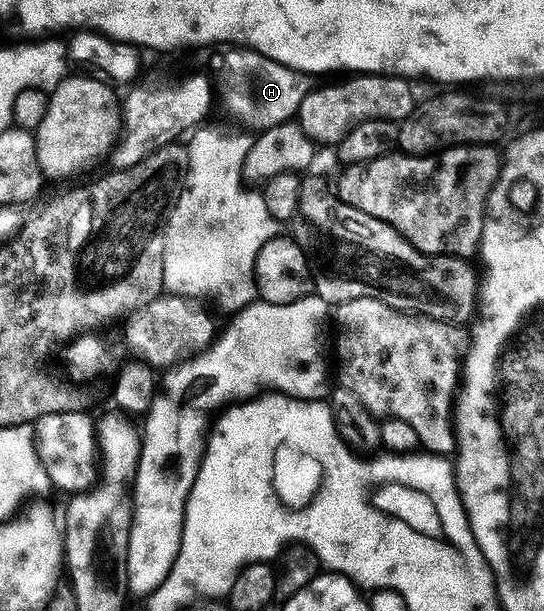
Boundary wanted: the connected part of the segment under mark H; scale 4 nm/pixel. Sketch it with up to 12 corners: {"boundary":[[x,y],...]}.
{"boundary":[[255,50],[226,54],[226,102],[259,131],[289,122],[311,75]]}

